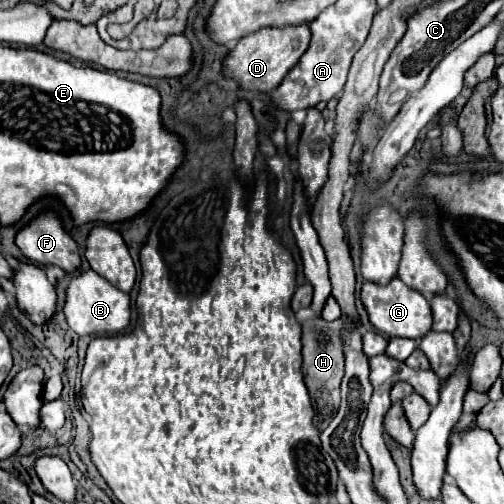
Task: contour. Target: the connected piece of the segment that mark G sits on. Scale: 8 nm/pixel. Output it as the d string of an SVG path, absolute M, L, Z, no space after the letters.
M393 278L387 286L375 286L371 282L365 282L361 288L361 302L369 314L371 324L387 336L411 338L421 342L421 338L431 330L429 302L417 290L411 290L409 286L405 286L399 278Z

